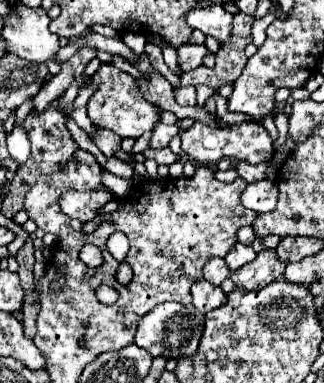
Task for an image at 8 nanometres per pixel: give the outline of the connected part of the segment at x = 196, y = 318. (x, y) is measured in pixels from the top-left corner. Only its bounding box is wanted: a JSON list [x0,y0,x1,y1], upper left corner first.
[135,302,205,360]

